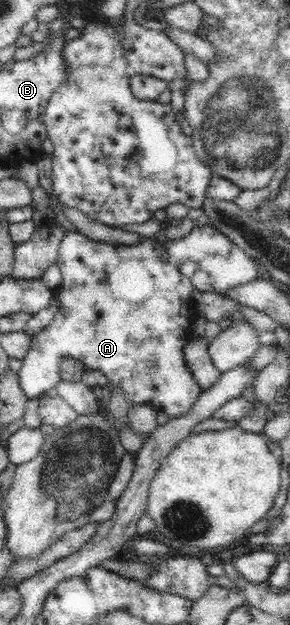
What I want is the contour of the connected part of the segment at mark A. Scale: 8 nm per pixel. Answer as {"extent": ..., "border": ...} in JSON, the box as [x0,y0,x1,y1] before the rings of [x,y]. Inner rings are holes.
{"extent":[19,225,262,417],"border":[[[211,225],[195,226],[194,229],[186,236],[172,238],[167,235],[164,240],[157,240],[155,236],[142,237],[136,244],[124,245],[109,245],[103,242],[96,242],[83,234],[76,231],[68,231],[61,240],[59,246],[59,255],[56,260],[58,266],[62,269],[63,281],[59,288],[59,311],[54,315],[54,320],[42,328],[40,332],[32,334],[30,350],[25,354],[22,359],[21,369],[19,371],[20,388],[22,392],[32,399],[42,392],[51,392],[56,390],[57,384],[62,381],[60,376],[59,365],[62,358],[75,358],[84,364],[85,370],[98,371],[106,374],[109,382],[113,382],[123,388],[126,398],[130,400],[130,404],[150,404],[154,410],[170,415],[170,417],[184,416],[188,414],[188,411],[195,405],[196,399],[199,397],[200,387],[194,384],[192,379],[192,373],[188,371],[186,367],[186,361],[184,361],[183,348],[187,345],[187,341],[190,339],[190,326],[193,323],[196,314],[196,308],[192,302],[192,292],[195,290],[201,293],[216,293],[225,294],[227,290],[235,289],[237,286],[242,286],[256,280],[258,277],[262,277],[260,274],[260,264],[254,263],[254,259],[248,256],[239,246],[236,246],[225,234],[214,229]],[[187,260],[194,262],[196,270],[191,278],[187,278],[180,272],[180,264],[184,264]]]}

